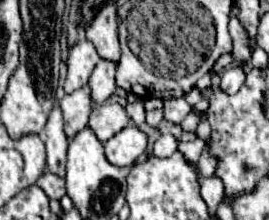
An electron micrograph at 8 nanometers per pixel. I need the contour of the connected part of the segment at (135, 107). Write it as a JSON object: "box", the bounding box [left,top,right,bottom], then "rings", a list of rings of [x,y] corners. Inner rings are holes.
{"box":[127,100,145,124],"rings":[[[137,100],[137,102],[131,102],[127,104],[127,114],[131,116],[133,124],[143,124],[145,122],[145,106],[143,106],[143,100]]]}

